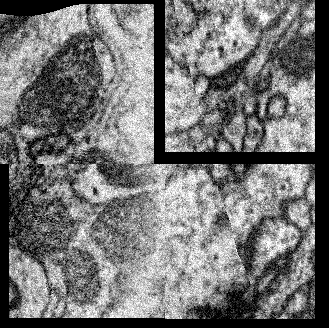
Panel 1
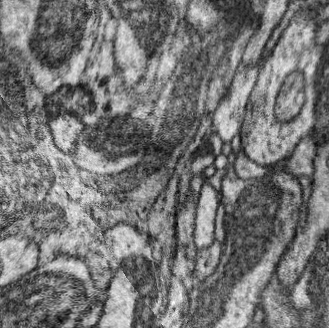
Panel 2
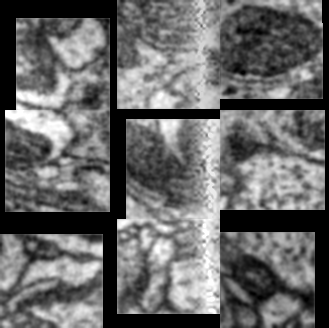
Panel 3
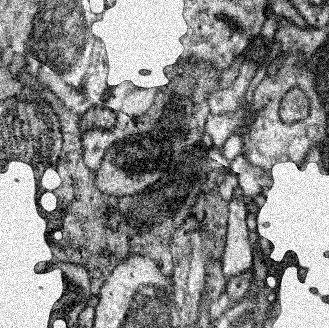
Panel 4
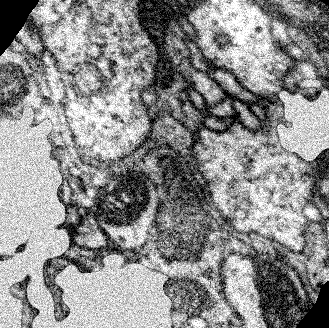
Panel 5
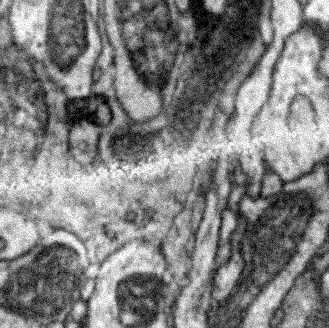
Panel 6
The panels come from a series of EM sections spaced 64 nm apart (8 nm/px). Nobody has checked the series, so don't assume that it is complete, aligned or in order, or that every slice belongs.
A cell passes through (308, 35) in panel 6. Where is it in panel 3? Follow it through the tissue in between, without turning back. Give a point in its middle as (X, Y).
(194, 294)

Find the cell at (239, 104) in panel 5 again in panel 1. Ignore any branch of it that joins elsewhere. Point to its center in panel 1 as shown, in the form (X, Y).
(235, 129)

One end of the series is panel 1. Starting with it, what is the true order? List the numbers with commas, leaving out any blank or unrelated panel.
1, 5, 3, 4, 2, 6

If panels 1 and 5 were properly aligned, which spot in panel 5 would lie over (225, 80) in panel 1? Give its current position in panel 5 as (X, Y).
(164, 71)

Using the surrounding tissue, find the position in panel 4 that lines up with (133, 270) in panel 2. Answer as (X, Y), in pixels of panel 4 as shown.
(147, 297)

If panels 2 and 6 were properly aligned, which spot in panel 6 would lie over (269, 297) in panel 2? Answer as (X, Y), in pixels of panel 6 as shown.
(292, 300)

